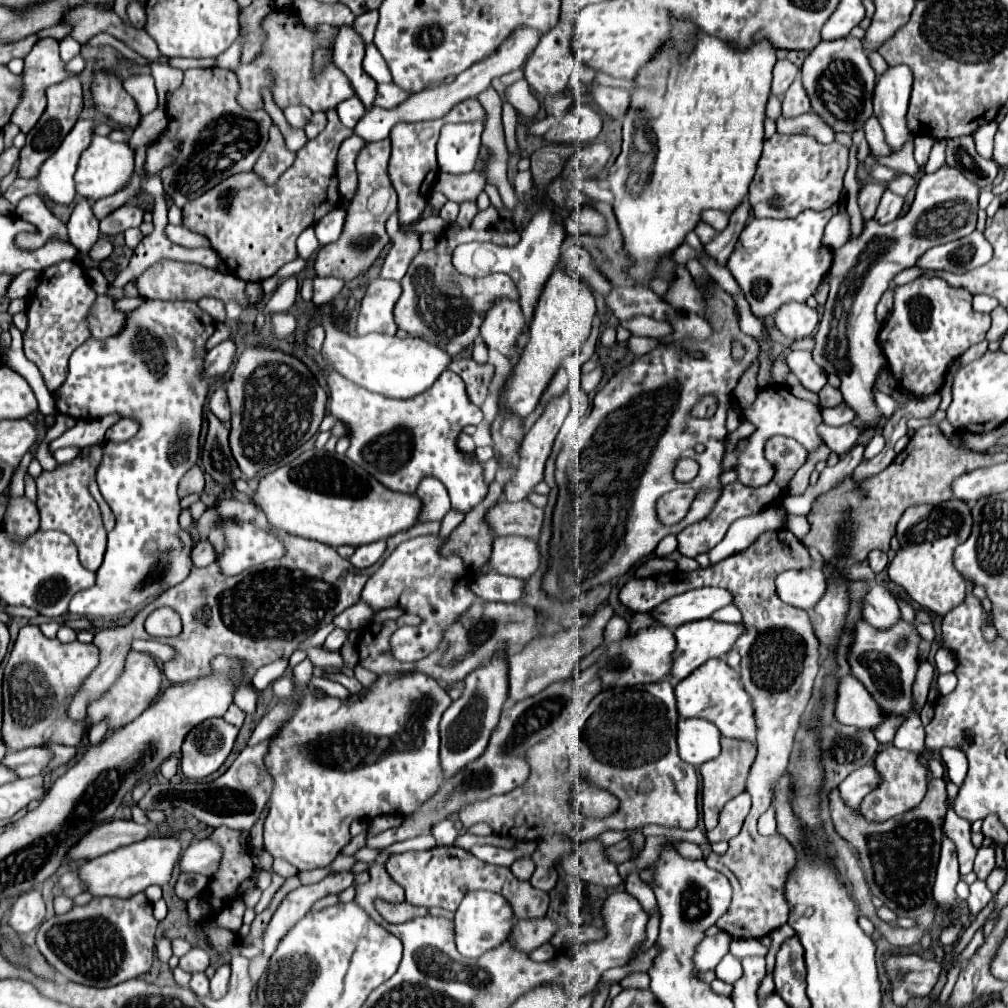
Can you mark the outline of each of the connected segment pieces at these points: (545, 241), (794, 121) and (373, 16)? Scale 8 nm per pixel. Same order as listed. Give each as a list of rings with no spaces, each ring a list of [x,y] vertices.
[[[540,210],[528,222],[528,226],[522,230],[522,238],[516,246],[504,248],[504,246],[496,246],[490,242],[460,244],[452,254],[452,264],[464,276],[488,276],[492,272],[506,272],[514,280],[518,294],[520,294],[518,302],[526,314],[526,330],[524,330],[524,334],[526,334],[528,322],[532,320],[532,314],[534,314],[538,298],[544,290],[544,284],[560,260],[560,246],[562,246],[564,238],[566,238],[566,232],[564,232],[564,226],[562,226],[556,210]]]
[[[814,112],[802,114],[798,118],[780,116],[776,124],[780,134],[808,134],[822,144],[830,144],[834,140],[834,130],[830,130],[830,126],[826,126],[826,122],[822,122],[822,118],[818,118]]]
[[[370,10],[370,12],[364,12],[360,16],[356,16],[354,20],[354,28],[358,30],[358,34],[364,38],[364,42],[372,42],[374,38],[374,30],[376,30],[376,24],[378,24],[378,10]]]

